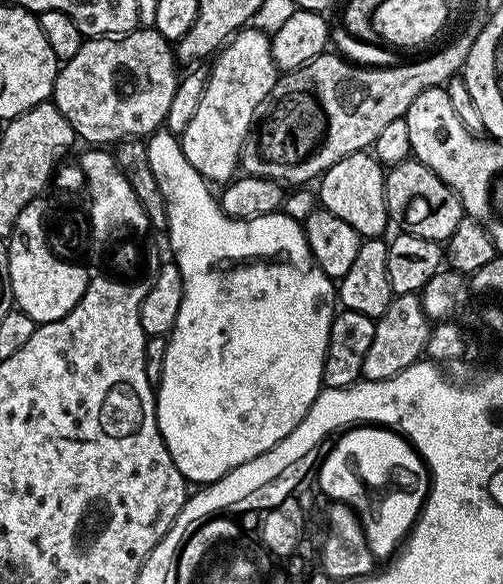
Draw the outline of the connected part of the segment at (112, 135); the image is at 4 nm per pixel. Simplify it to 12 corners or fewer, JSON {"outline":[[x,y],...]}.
{"outline":[[154,29],[88,37],[51,102],[85,144],[165,126],[178,82]]}

